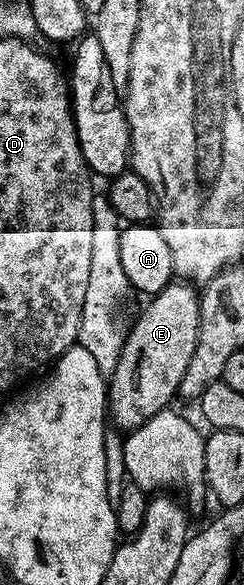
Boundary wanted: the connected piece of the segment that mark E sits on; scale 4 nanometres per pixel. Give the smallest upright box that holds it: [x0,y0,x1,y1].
[107,280,200,432]

